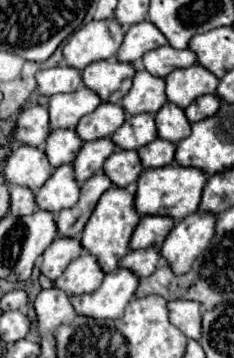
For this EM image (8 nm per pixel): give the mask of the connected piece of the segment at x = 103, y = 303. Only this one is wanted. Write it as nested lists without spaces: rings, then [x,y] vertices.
[[[116,269],[104,275],[102,285],[92,295],[72,297],[72,307],[76,315],[92,319],[120,319],[128,301],[134,297],[138,287],[138,277],[128,269]]]

